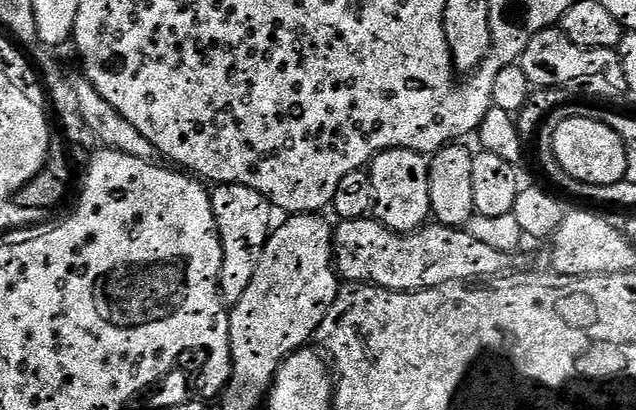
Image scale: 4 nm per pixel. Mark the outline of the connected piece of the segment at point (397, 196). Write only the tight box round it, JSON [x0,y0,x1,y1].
[370,152,432,232]

